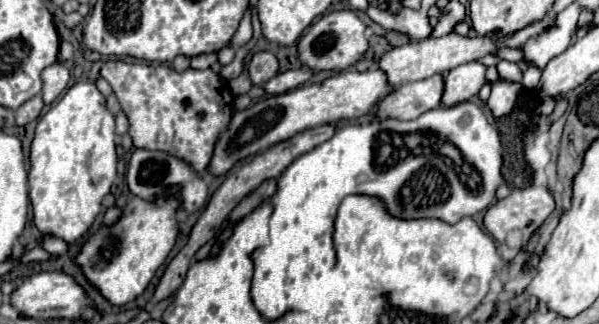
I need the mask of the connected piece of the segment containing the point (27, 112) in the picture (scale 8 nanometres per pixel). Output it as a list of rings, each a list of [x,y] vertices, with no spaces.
[[[36,95],[36,97],[32,97],[30,101],[26,101],[26,103],[16,111],[16,125],[26,125],[26,123],[34,121],[34,119],[40,115],[42,107],[44,107],[42,95]]]

